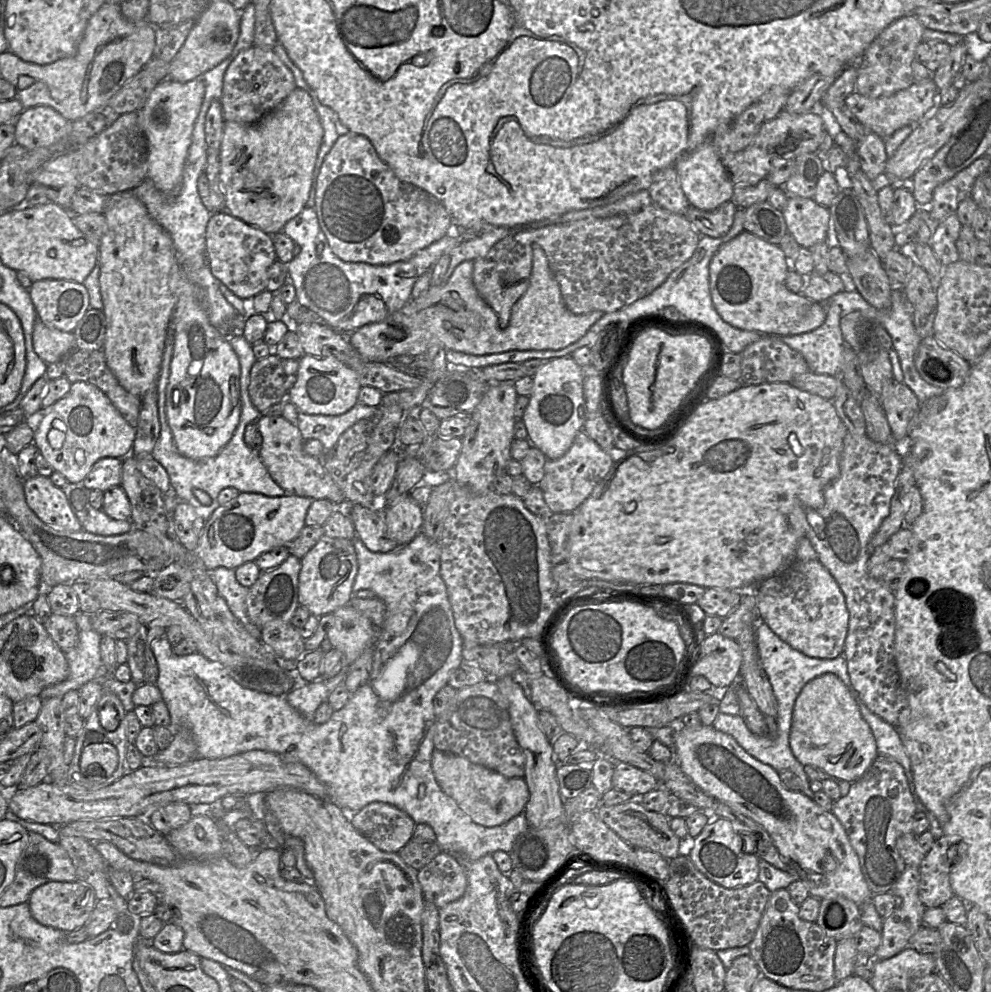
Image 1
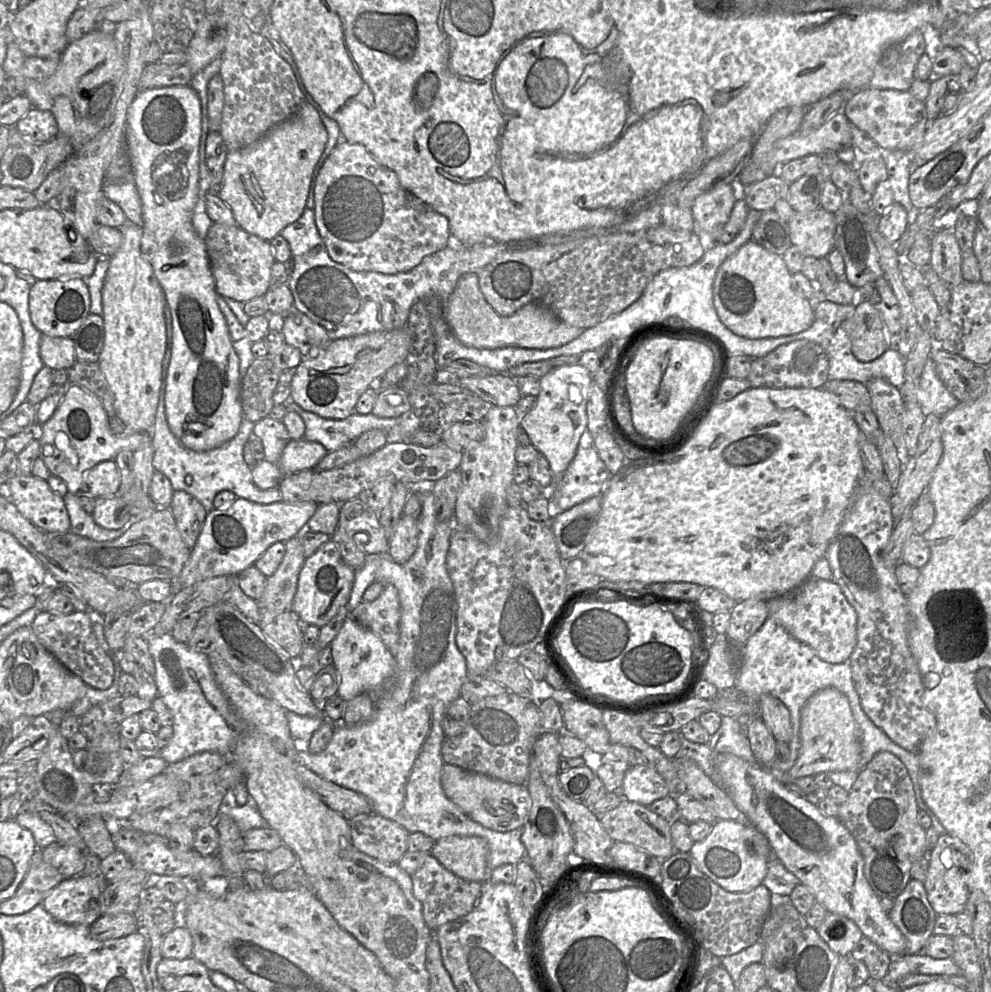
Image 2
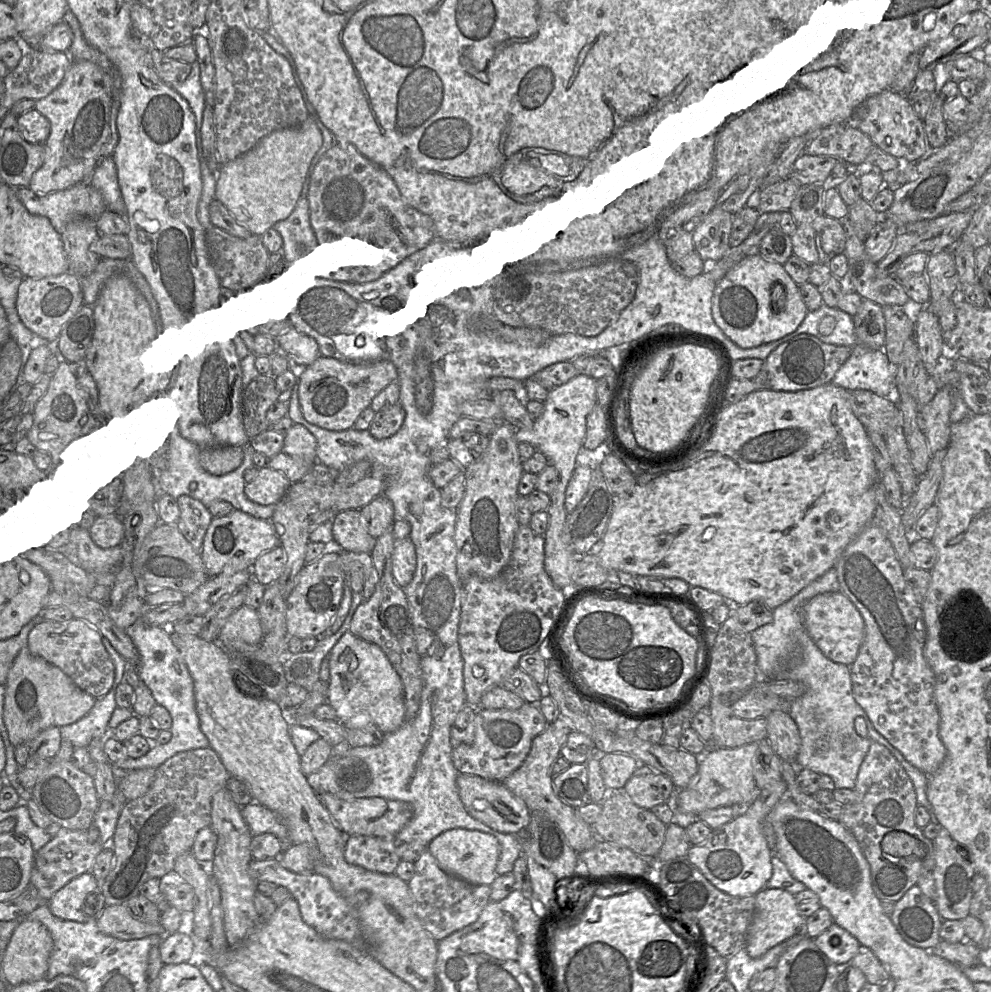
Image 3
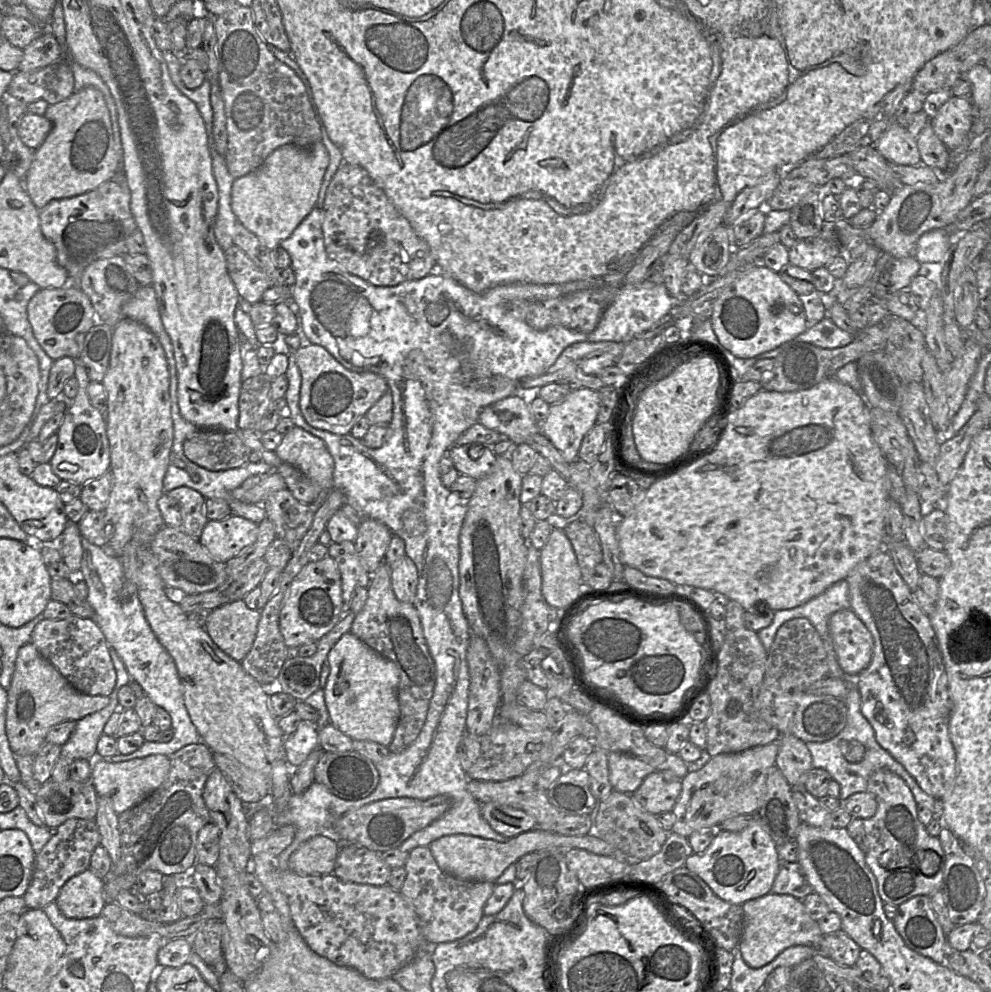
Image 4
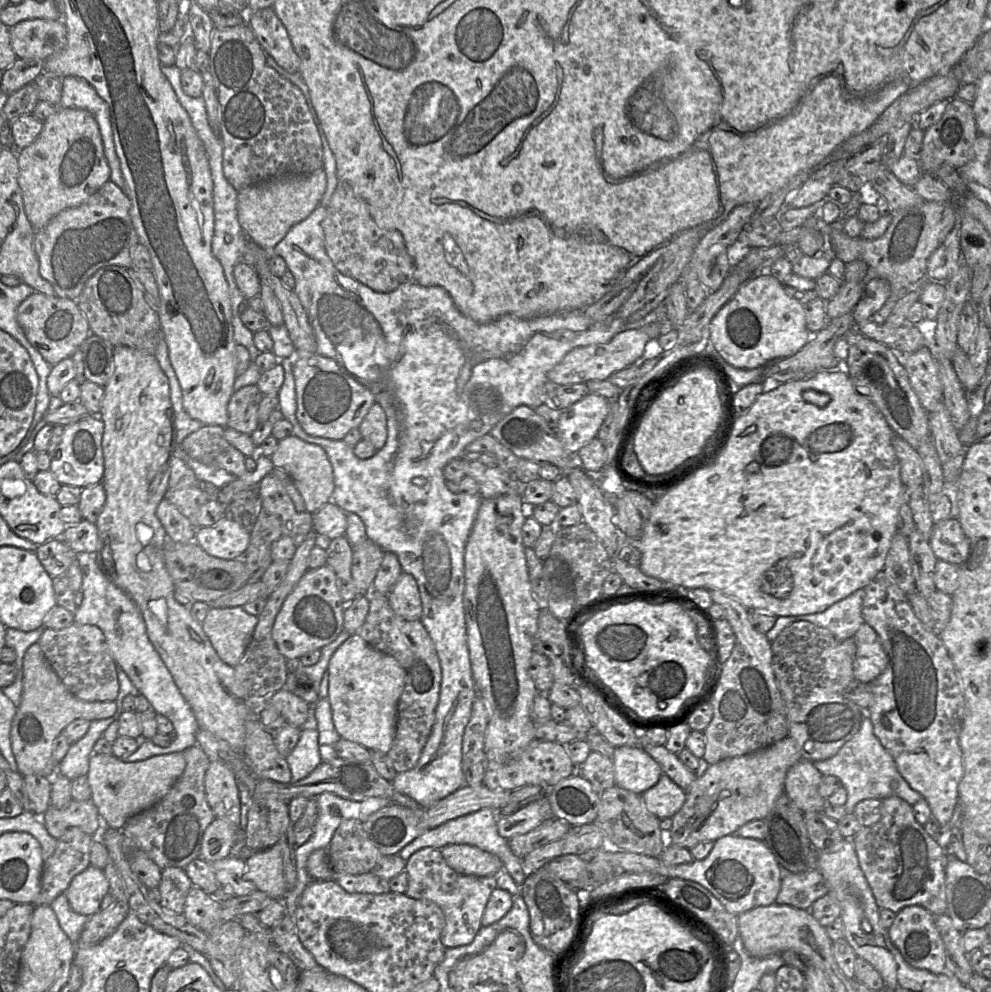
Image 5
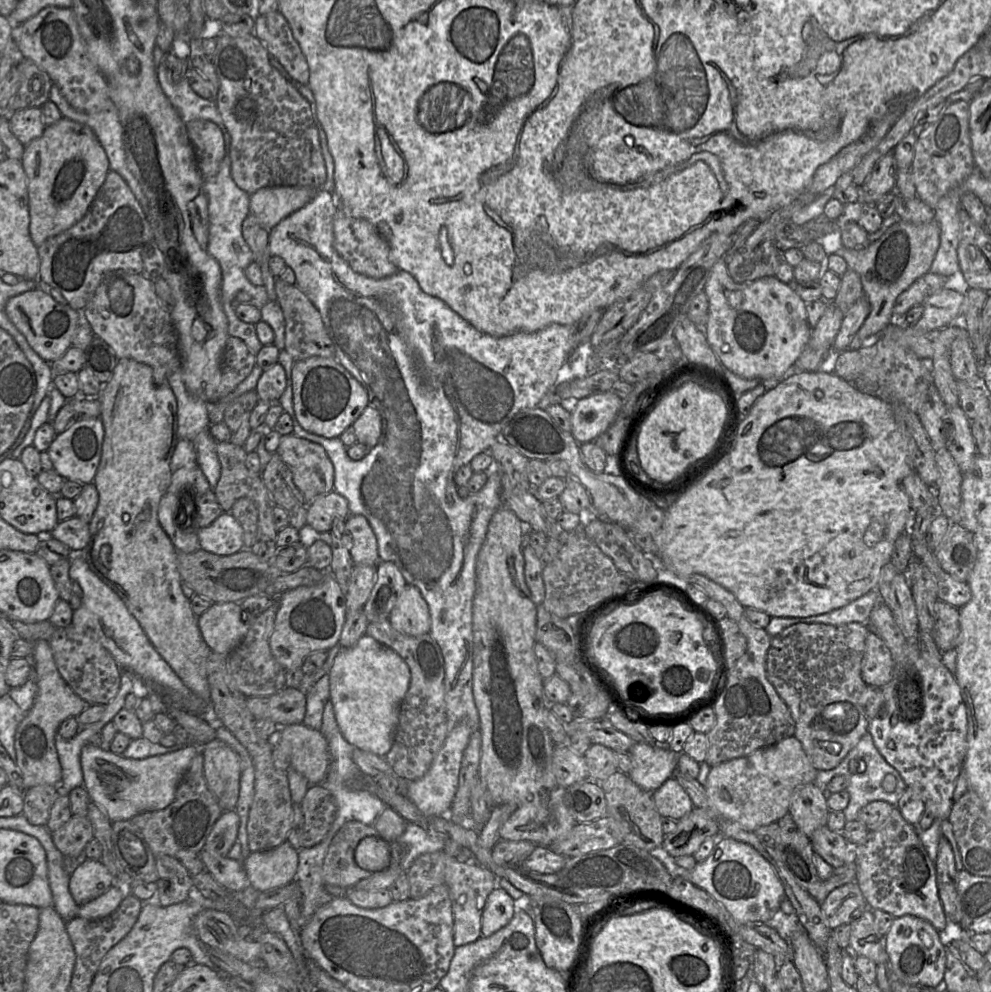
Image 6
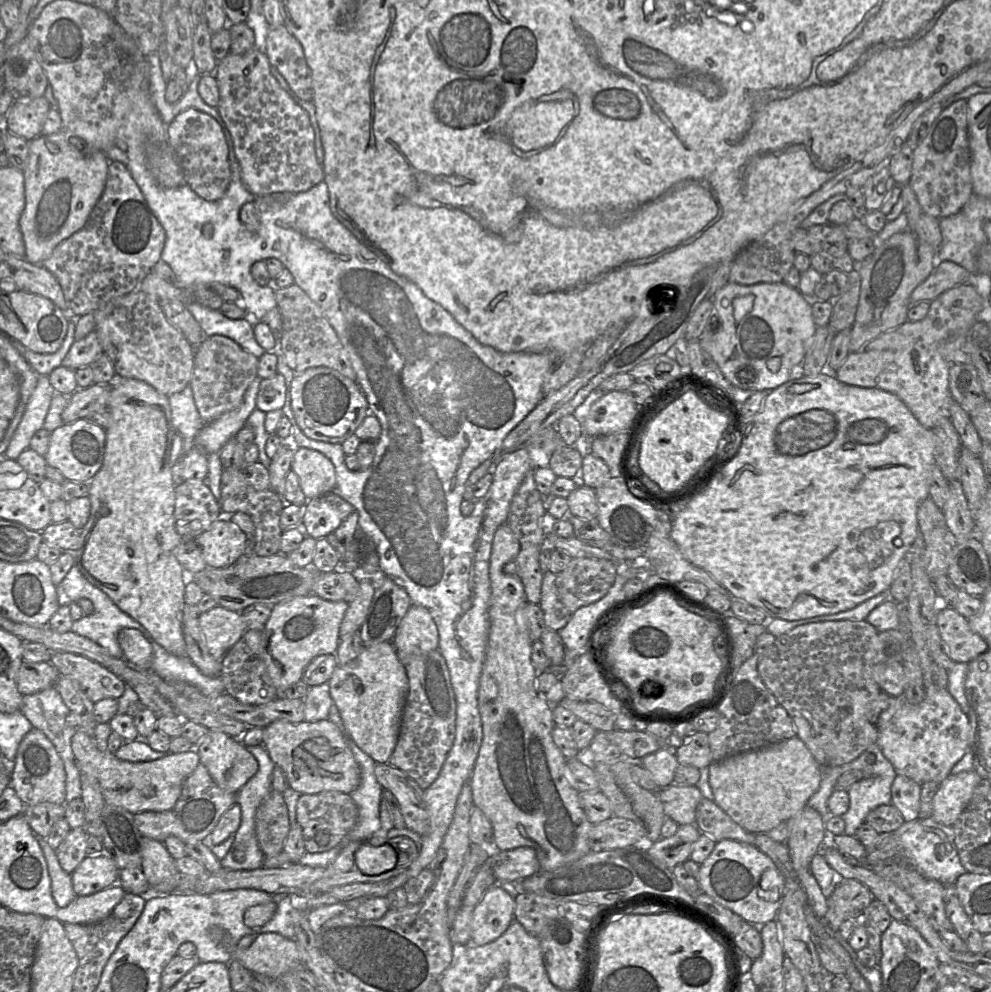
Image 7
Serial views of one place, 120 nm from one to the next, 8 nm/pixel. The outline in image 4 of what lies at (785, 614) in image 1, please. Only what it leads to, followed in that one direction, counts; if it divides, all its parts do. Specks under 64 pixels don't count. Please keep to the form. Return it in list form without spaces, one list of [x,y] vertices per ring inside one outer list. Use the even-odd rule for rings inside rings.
[[[852,609],[835,612],[828,622],[838,664],[847,678],[856,678],[871,662],[874,640]]]

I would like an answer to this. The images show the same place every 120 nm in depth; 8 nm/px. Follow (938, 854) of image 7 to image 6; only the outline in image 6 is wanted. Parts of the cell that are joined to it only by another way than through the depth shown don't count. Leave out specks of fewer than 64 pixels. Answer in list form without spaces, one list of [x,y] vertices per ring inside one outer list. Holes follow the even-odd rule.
[[[935,818],[932,826],[929,827],[928,829],[926,830],[918,829],[918,836],[925,850],[927,851],[929,858],[933,862],[936,862],[937,859],[939,841],[942,836],[945,837],[951,845],[954,854],[956,870],[957,871],[963,870],[963,864],[961,860],[959,847],[953,834],[952,825],[948,820],[940,822]]]

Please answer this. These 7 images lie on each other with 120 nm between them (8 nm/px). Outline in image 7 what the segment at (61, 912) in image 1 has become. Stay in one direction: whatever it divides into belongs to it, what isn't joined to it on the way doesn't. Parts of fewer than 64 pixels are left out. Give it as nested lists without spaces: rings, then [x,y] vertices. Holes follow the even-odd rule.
[[[104,852],[87,855],[71,874],[78,896],[94,894],[119,882],[120,869]]]

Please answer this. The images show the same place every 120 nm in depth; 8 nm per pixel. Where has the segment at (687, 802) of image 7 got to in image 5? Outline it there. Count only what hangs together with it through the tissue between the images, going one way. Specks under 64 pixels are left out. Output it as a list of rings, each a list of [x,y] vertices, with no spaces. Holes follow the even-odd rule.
[[[663,773],[658,782],[653,787],[645,791],[641,797],[646,809],[658,819],[672,818],[685,803],[686,792]]]

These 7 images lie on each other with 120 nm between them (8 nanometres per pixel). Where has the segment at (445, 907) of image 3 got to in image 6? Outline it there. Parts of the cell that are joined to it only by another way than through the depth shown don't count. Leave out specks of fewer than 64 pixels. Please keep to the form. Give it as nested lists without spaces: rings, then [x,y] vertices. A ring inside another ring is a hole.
[[[436,851],[420,855],[405,874],[409,882],[410,899],[421,898],[438,885],[448,887],[453,910],[455,947],[472,943],[481,937],[483,909],[488,895],[497,886],[497,878],[492,872],[475,861],[460,862],[444,851]]]

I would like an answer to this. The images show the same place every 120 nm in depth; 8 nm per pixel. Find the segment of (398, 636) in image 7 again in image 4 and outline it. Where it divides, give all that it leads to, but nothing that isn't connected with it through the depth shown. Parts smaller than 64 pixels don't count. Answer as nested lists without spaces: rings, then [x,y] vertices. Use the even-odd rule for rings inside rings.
[[[404,555],[391,567],[391,585],[397,599],[404,603],[414,603],[417,584],[418,571],[415,563]]]

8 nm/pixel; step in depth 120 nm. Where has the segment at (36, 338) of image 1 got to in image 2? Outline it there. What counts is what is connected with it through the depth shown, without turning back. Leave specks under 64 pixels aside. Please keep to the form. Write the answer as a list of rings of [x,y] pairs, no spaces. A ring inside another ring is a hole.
[[[42,334],[40,357],[43,364],[53,370],[67,370],[76,361],[74,343],[70,337],[51,337]]]

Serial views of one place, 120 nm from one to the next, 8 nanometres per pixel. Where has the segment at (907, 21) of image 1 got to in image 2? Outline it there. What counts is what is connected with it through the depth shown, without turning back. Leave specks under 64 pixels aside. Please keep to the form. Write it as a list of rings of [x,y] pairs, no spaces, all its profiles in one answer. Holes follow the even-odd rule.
[[[916,30],[903,41],[888,47],[874,69],[867,87],[907,91],[914,80],[914,71],[925,53],[922,32]]]

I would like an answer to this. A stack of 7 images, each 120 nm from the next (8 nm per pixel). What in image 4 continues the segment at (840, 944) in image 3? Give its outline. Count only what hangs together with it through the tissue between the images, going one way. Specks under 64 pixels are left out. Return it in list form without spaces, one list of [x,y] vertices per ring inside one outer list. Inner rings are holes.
[[[840,929],[824,935],[816,953],[830,958],[841,967],[853,967],[859,958],[860,949],[859,945]]]

